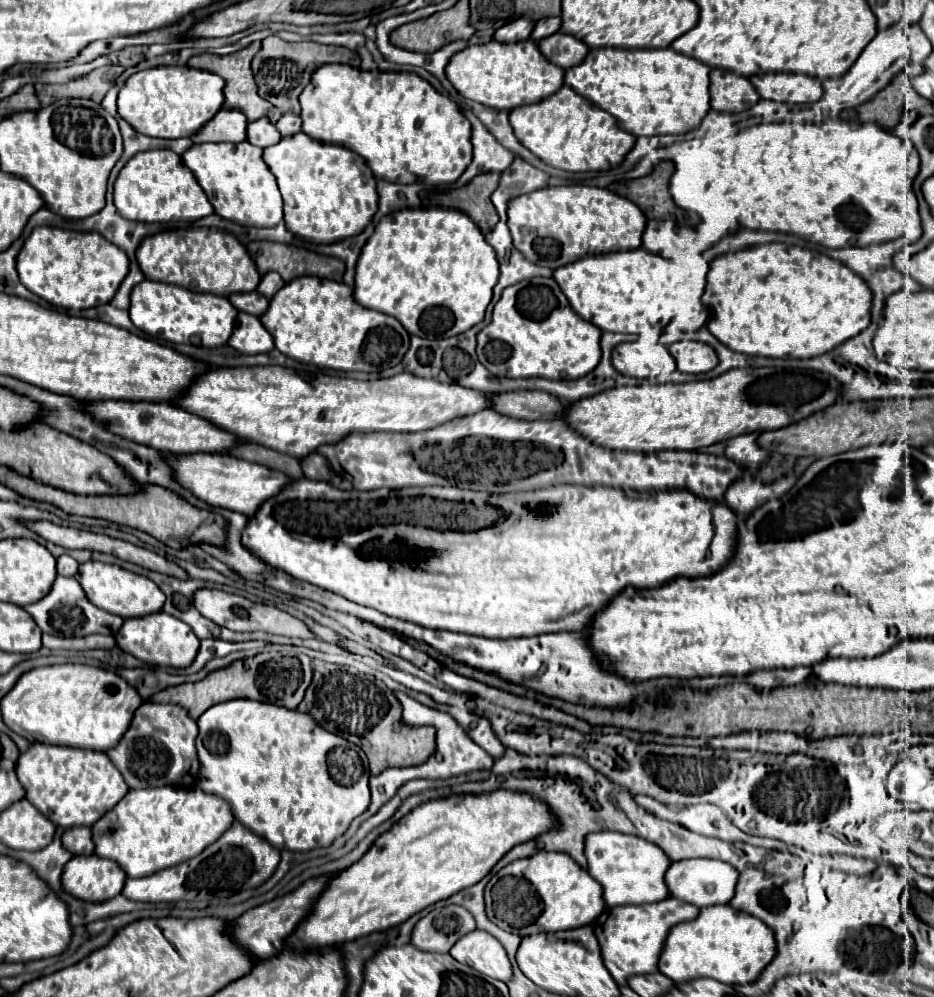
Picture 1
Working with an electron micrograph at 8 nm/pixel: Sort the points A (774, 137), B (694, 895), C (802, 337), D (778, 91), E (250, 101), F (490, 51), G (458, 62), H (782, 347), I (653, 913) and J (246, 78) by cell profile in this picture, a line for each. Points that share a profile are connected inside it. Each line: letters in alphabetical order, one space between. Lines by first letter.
A
B
C H
D
E J
F G
I

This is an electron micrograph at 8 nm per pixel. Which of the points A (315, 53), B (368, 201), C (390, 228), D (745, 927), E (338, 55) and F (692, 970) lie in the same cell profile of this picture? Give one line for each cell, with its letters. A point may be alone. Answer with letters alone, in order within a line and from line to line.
A E
B
C
D F

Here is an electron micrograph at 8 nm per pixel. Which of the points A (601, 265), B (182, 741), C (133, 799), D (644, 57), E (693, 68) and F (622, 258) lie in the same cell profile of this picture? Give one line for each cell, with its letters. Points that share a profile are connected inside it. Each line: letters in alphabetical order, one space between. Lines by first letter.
A F
B
C
D E

